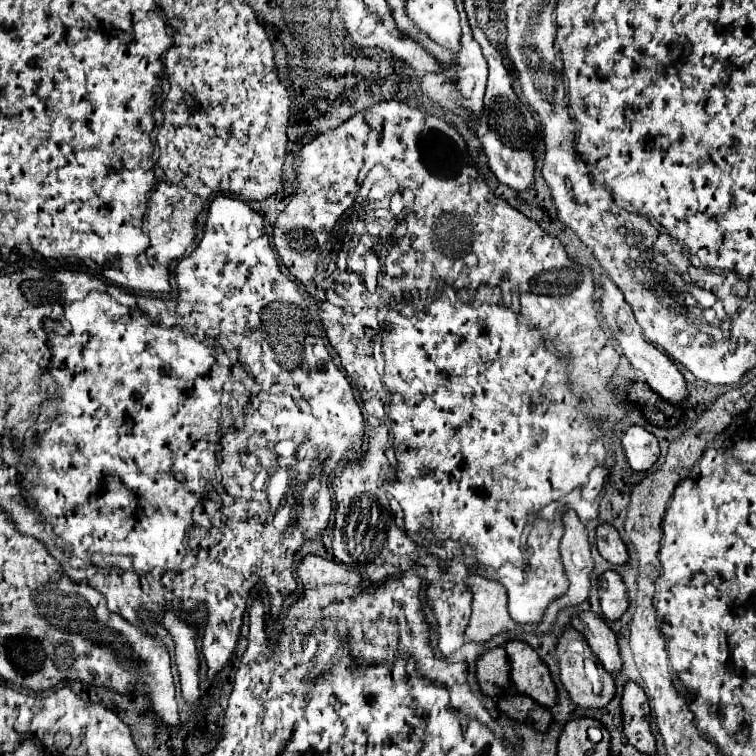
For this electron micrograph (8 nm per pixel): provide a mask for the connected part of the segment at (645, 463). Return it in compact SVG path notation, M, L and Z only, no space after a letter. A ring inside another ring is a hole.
M629 426L621 434L621 446L633 470L649 470L659 458L657 438L641 426Z

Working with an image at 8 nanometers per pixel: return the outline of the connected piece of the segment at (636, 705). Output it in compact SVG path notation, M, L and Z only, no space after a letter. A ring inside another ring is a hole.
M627 682L621 692L623 730L627 740L645 754L655 754L655 738L649 726L649 702L645 692L635 684Z

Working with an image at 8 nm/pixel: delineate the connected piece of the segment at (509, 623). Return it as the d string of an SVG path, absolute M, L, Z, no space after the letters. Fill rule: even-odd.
M469 572L465 586L473 592L471 620L465 630L469 640L485 642L503 630L515 630L519 624L507 612L507 592L503 584Z

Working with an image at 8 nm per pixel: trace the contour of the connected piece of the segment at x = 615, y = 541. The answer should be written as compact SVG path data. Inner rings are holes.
M599 524L595 530L597 550L611 564L627 562L627 548L619 538L619 532L611 524Z

